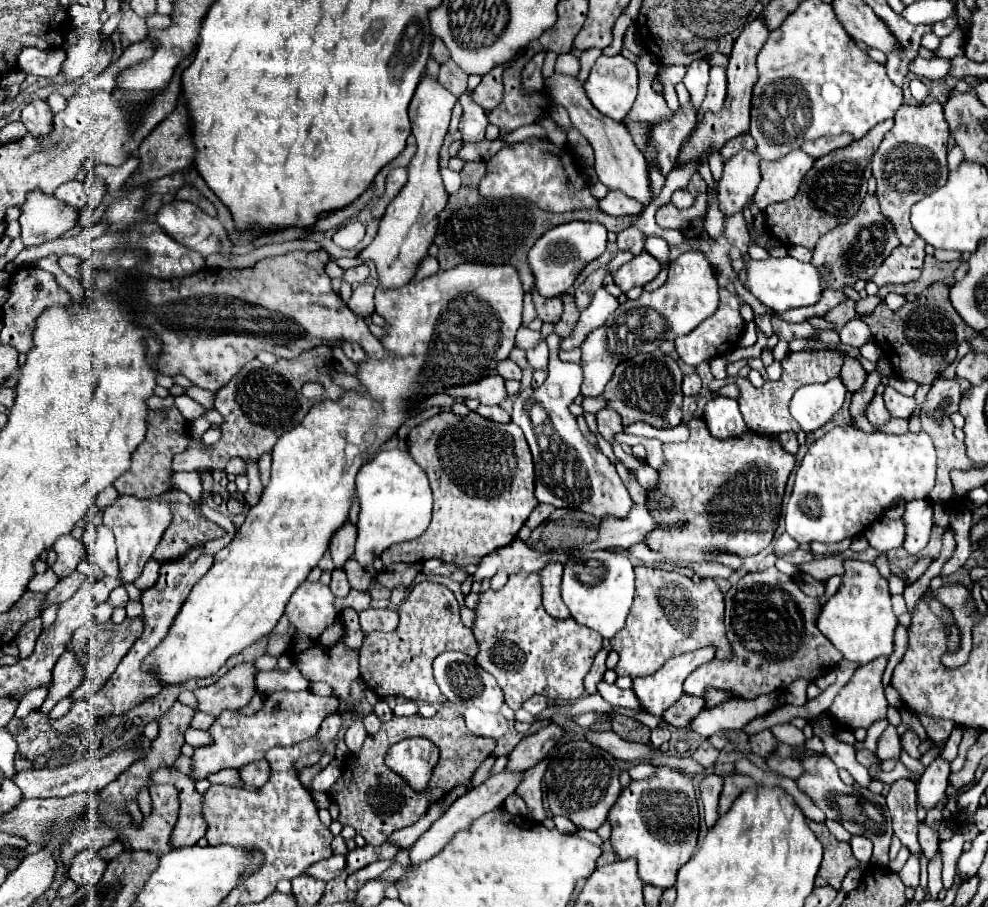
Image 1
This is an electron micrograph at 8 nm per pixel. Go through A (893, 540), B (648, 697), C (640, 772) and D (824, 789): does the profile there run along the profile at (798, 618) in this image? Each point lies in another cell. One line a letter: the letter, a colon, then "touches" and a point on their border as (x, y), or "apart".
A: apart
B: touches (691, 673)
C: apart
D: apart

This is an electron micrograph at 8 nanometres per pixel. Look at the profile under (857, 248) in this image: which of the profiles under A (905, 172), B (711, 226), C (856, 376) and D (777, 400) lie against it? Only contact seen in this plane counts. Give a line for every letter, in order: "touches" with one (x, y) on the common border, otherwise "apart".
A: touches (887, 219)
B: apart
C: apart
D: apart

